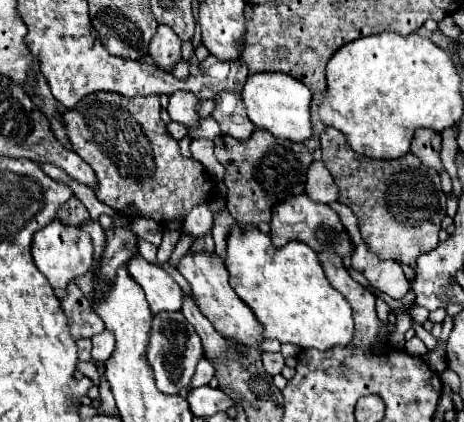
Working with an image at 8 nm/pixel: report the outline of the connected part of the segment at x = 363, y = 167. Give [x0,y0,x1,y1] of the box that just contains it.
[320,127,446,267]

